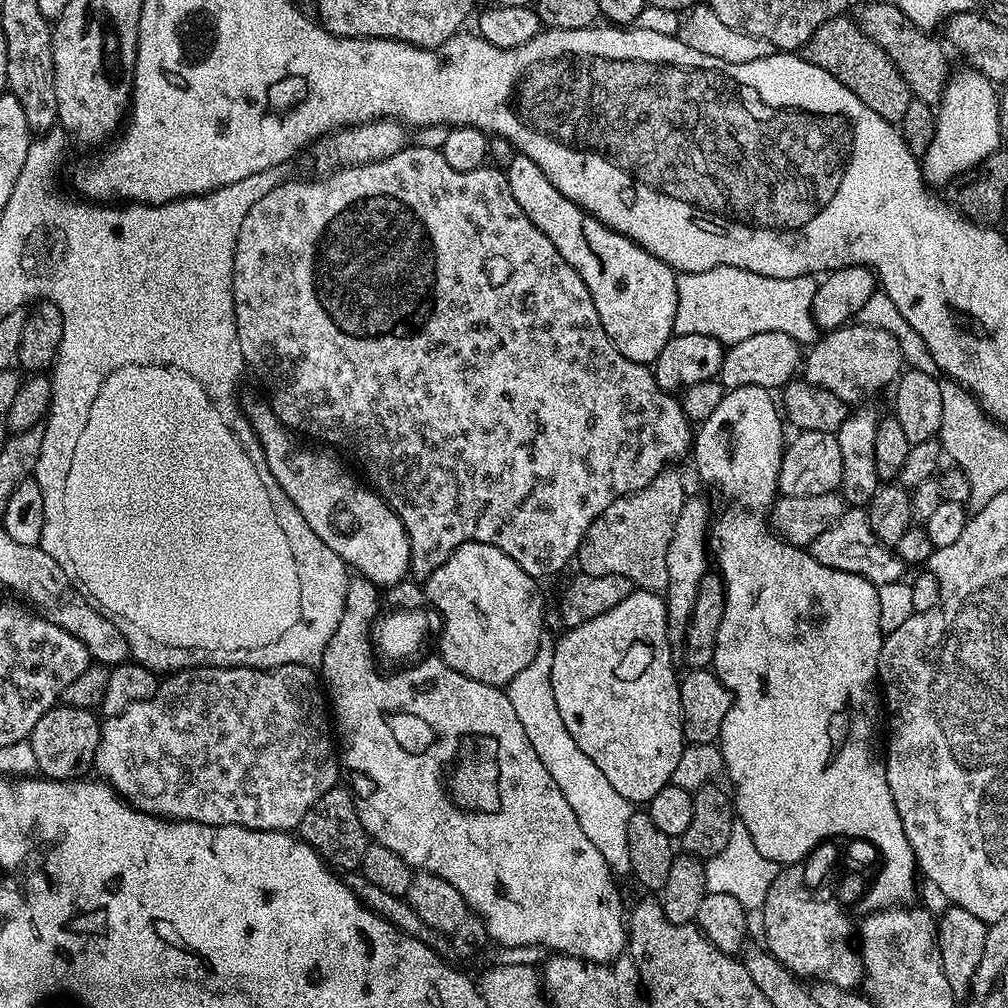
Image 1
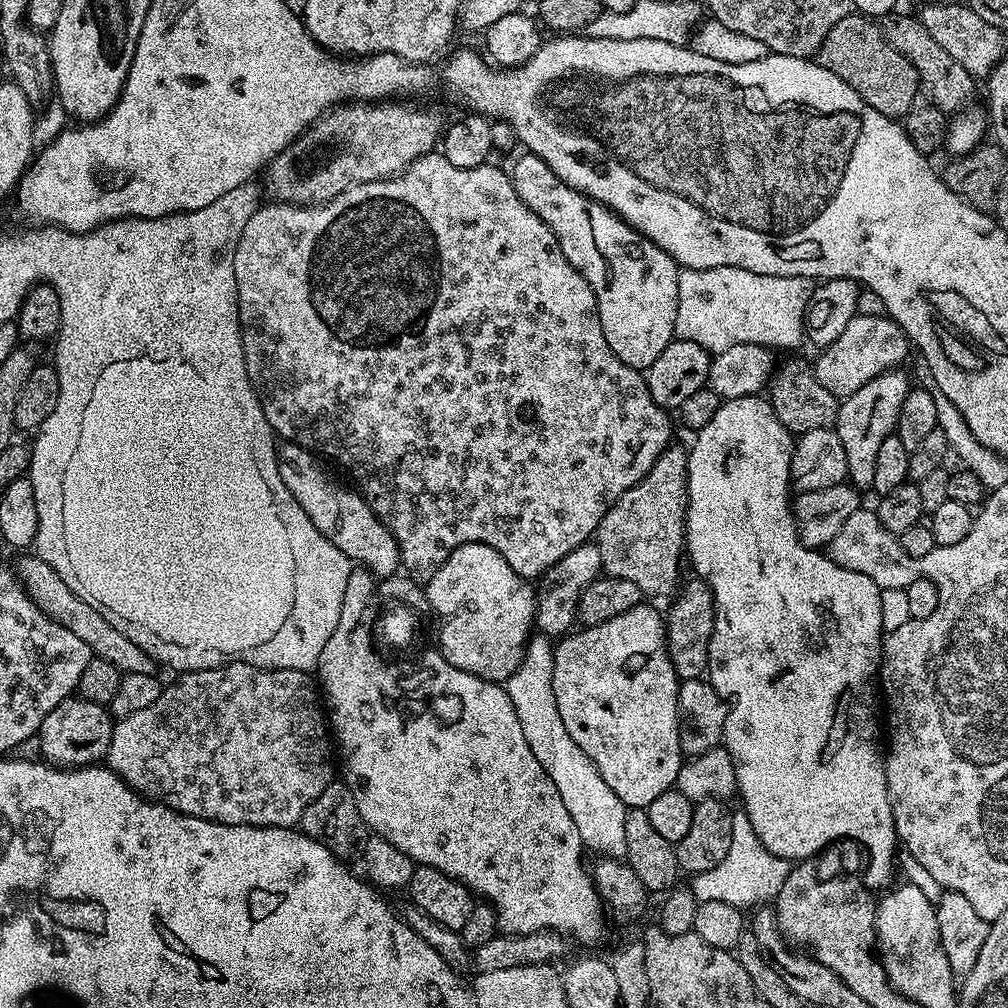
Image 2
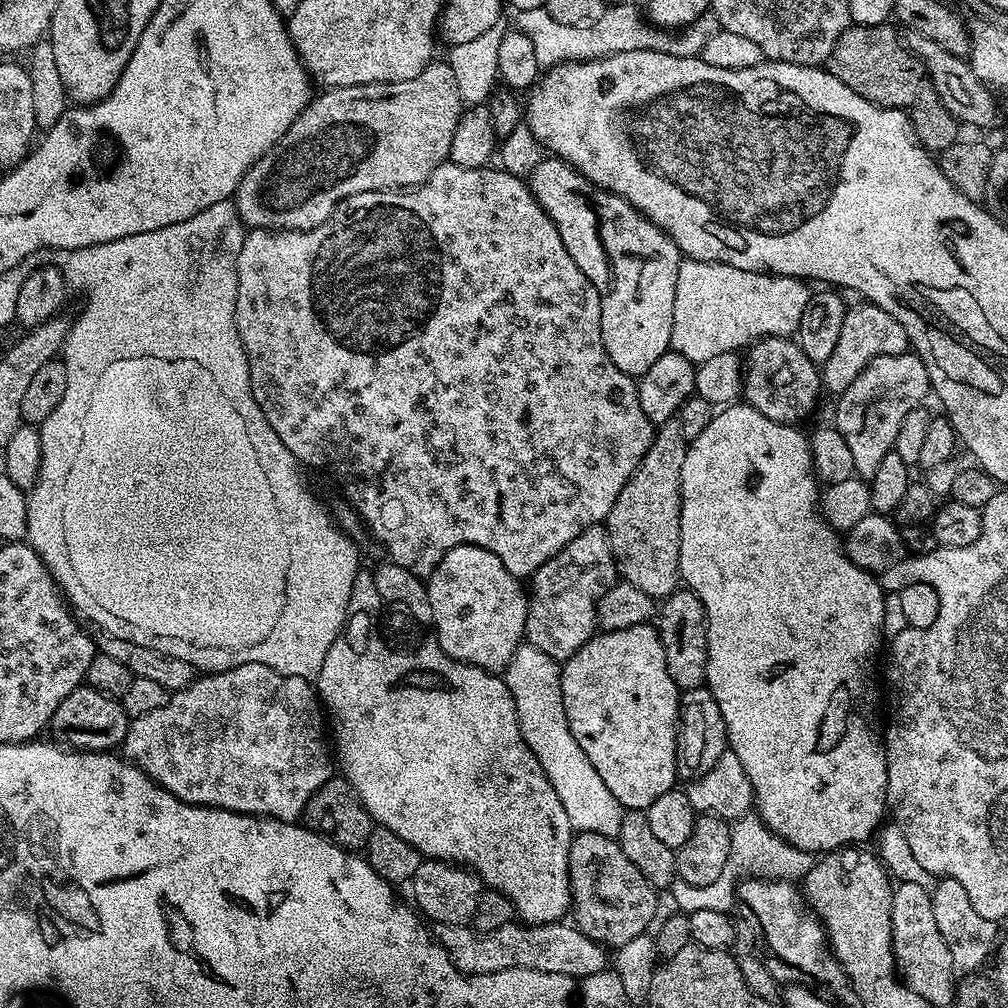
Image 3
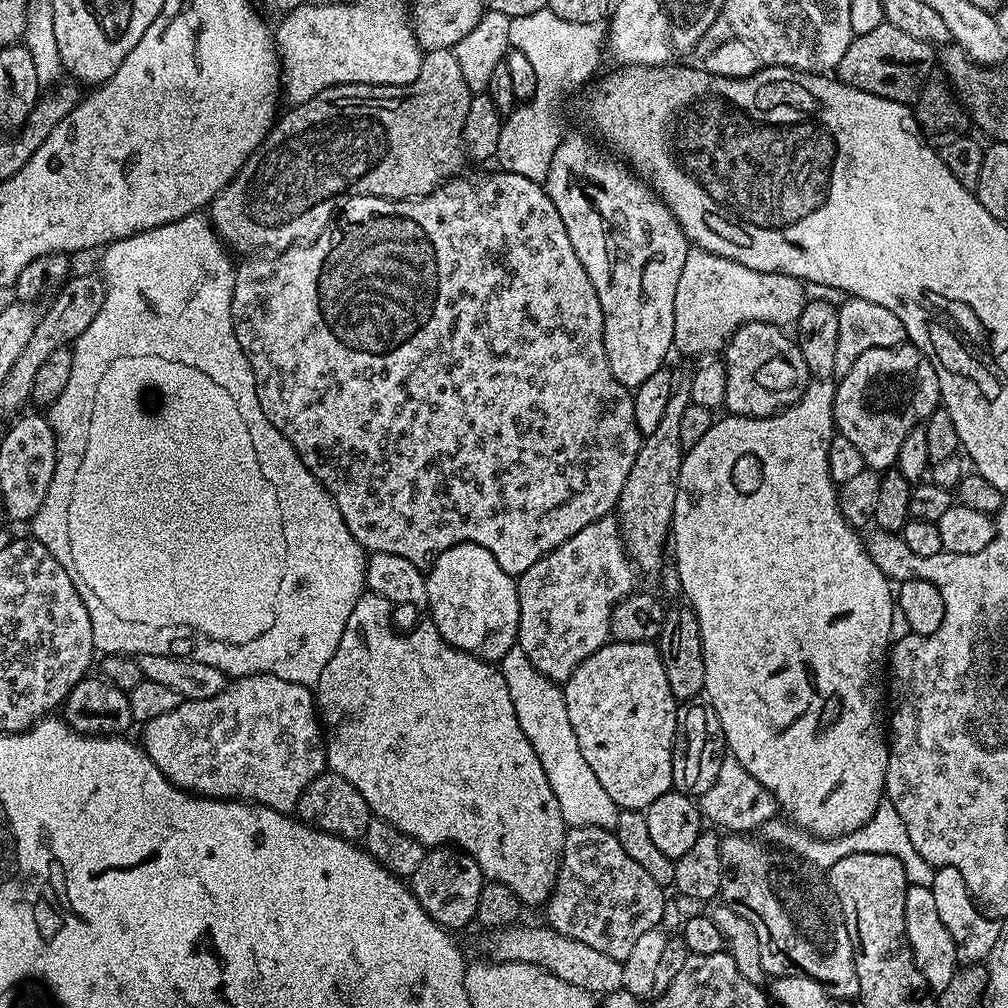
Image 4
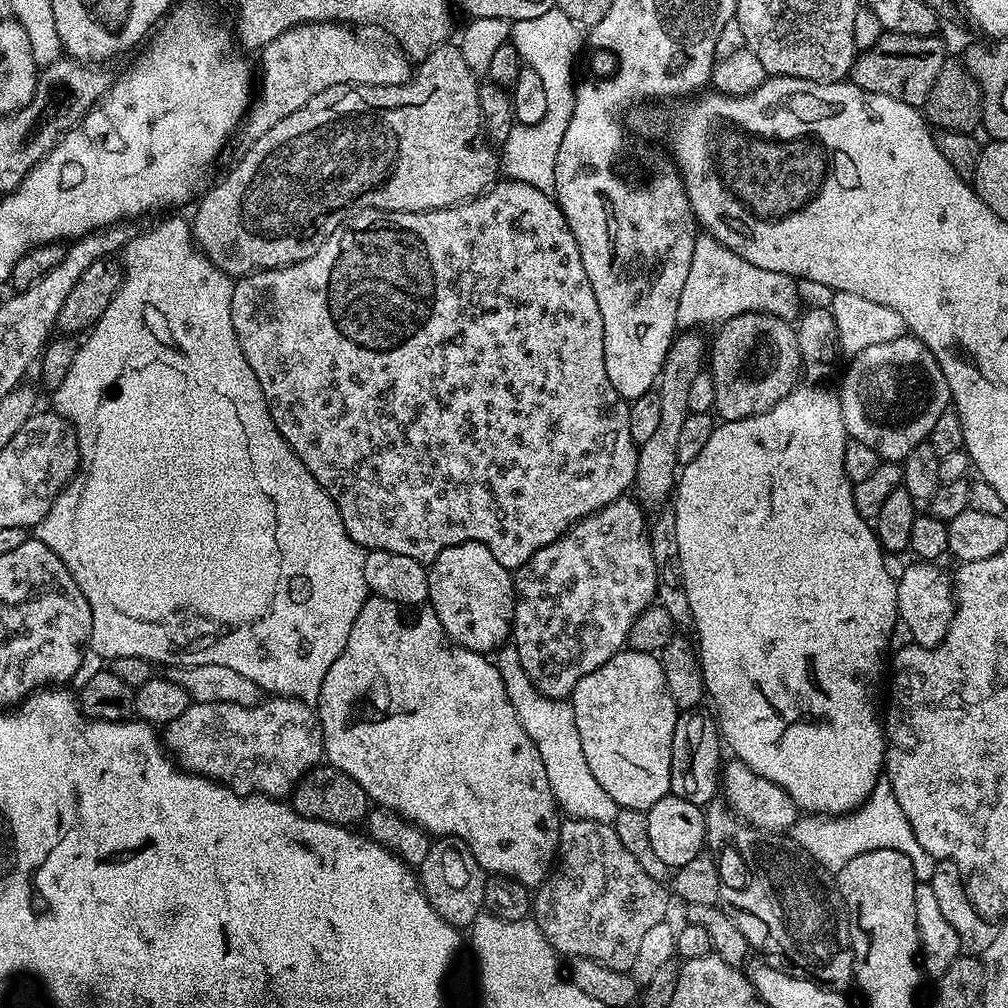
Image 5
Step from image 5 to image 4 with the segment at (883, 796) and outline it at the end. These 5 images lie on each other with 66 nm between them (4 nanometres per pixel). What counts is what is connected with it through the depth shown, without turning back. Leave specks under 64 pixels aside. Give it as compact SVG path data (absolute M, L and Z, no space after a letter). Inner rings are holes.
M887 802L880 803L878 810L870 818L870 822L864 824L864 827L845 836L821 838L812 835L811 832L805 832L797 825L785 822L780 818L766 822L762 829L762 836L769 845L791 855L799 856L800 859L812 865L813 868L827 870L834 866L834 862L838 862L850 854L873 852L874 854L890 854L899 858L902 866L907 869L909 884L931 888L934 882L936 869L933 868L930 862L926 862L926 858L922 858L922 854L918 854L918 850L914 850L913 844L910 843L910 834L906 834L906 825L903 824L902 817L898 815L898 810L894 810L894 806Z

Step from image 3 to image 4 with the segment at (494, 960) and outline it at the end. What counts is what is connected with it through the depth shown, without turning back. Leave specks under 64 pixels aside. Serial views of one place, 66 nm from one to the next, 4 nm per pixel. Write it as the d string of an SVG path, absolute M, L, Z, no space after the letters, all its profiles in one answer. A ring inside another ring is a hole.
M513 926L495 931L492 941L488 944L488 952L493 961L505 964L518 962L519 964L533 964L546 969L550 974L562 978L570 986L578 986L582 990L593 994L607 994L621 991L624 984L623 963L610 954L601 954L586 946L586 942L578 942L574 938L566 938L566 934L558 934L553 928L524 928ZM600 992L600 993L599 993Z

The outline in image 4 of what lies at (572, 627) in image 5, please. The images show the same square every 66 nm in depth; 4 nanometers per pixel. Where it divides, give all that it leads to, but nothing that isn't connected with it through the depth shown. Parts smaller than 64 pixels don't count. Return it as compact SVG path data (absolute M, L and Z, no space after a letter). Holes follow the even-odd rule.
M609 514L590 522L590 526L578 530L574 538L538 558L538 562L534 562L534 566L530 566L530 570L516 580L520 607L516 635L518 647L526 650L526 658L530 658L530 662L546 678L557 682L568 680L580 663L609 643L614 606L619 600L632 595L637 587L636 576L638 572L624 548L624 537L620 534L617 517Z

